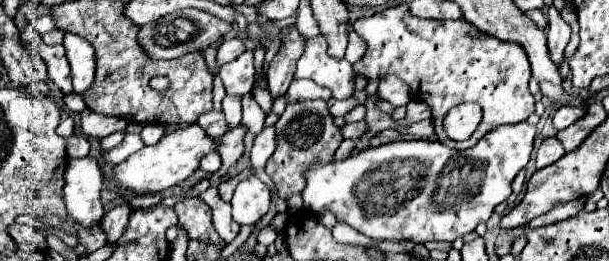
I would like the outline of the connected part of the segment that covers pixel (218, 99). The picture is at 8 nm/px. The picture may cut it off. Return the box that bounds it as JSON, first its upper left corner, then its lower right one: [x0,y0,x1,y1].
[214,72,226,110]

